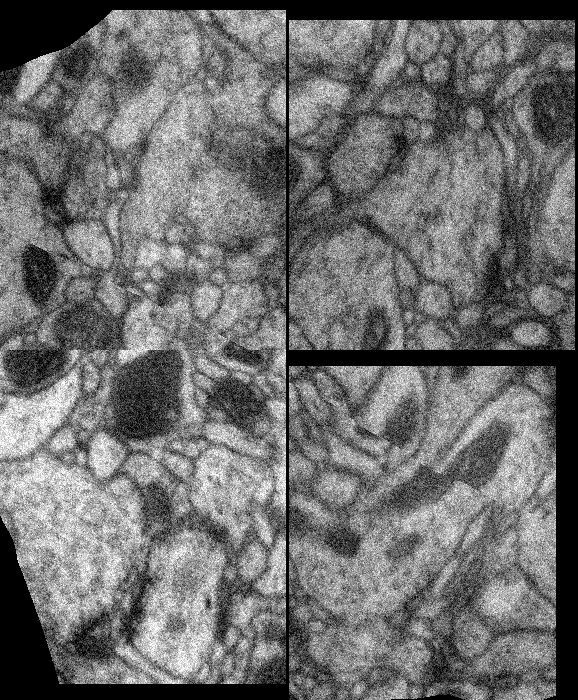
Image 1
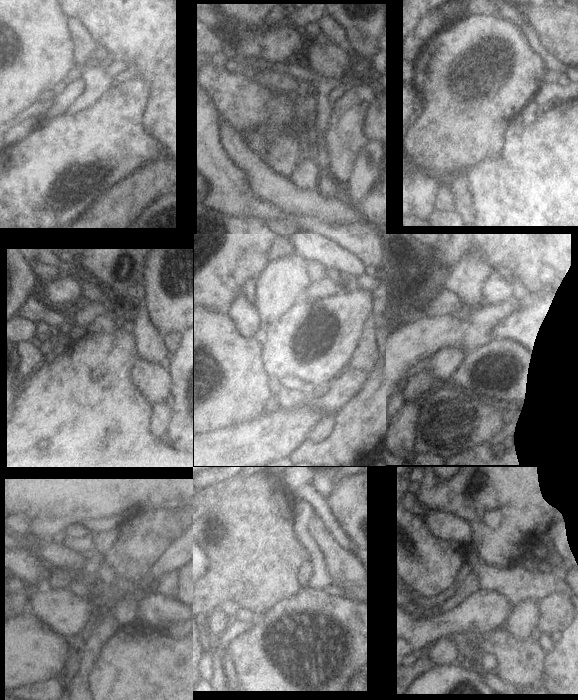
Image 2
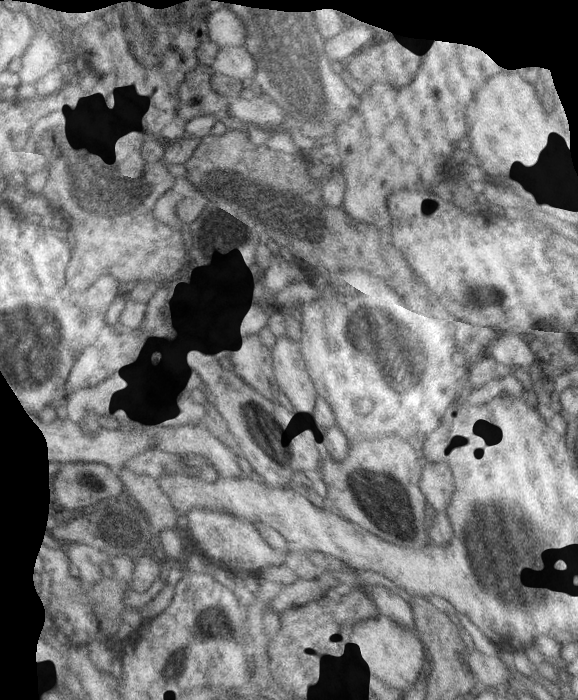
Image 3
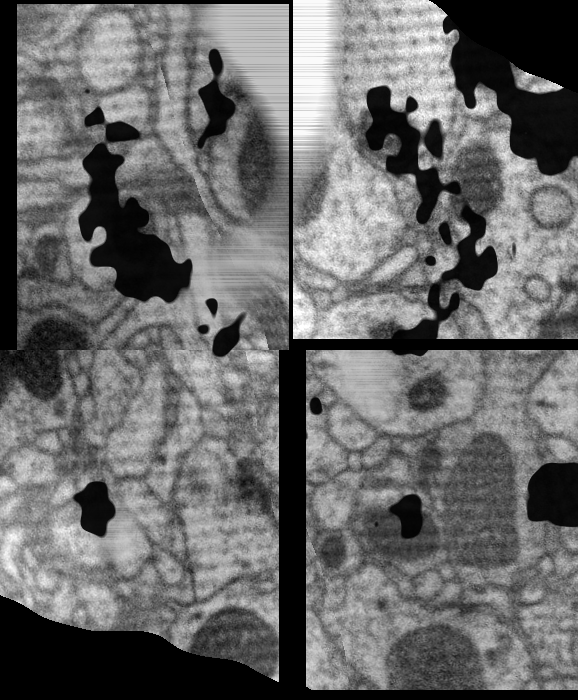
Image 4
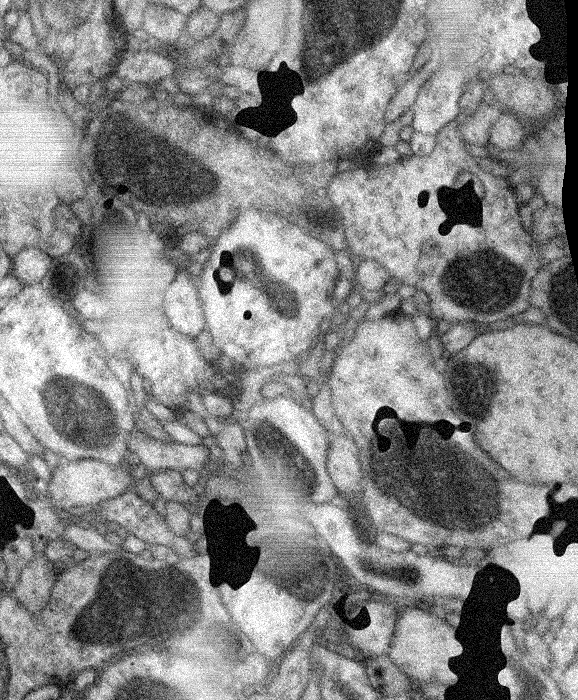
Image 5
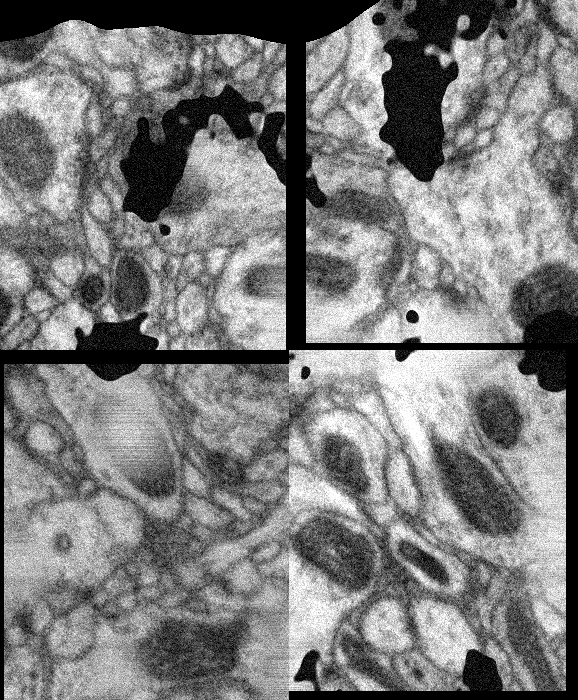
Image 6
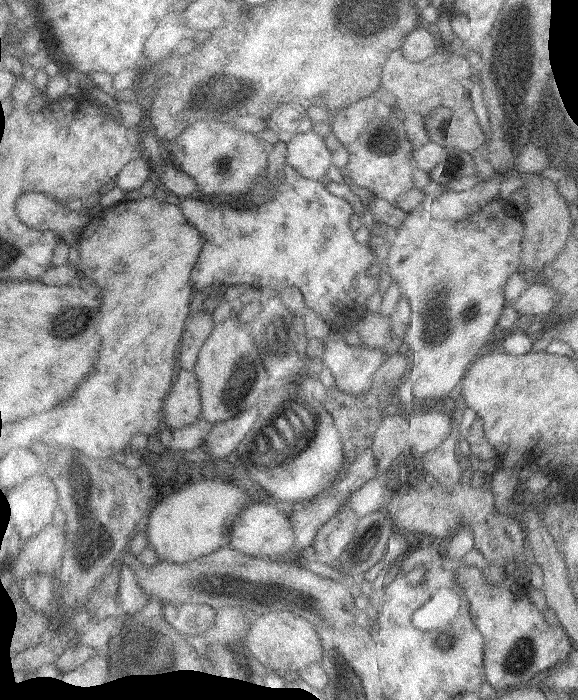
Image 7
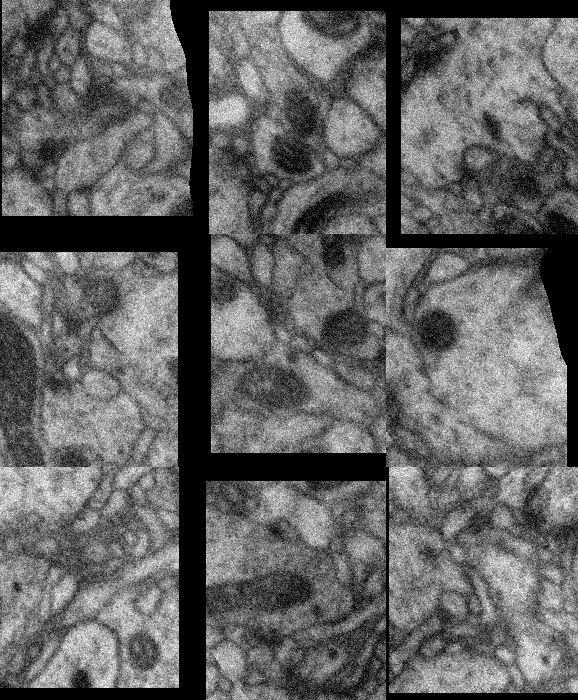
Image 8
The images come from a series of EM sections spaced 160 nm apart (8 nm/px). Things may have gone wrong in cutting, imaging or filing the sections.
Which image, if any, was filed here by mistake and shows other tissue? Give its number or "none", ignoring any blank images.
none

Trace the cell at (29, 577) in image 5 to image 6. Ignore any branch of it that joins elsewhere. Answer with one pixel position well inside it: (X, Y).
(71, 634)

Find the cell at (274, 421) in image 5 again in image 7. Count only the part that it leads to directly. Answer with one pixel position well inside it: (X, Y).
(229, 372)

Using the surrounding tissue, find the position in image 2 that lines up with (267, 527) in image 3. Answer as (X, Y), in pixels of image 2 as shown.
(314, 438)

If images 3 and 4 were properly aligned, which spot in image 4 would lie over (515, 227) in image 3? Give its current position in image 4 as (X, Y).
(565, 258)

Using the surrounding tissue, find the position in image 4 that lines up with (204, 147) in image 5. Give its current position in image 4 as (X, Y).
(522, 474)

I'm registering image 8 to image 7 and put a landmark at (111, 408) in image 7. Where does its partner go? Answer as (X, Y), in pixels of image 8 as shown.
(438, 436)

